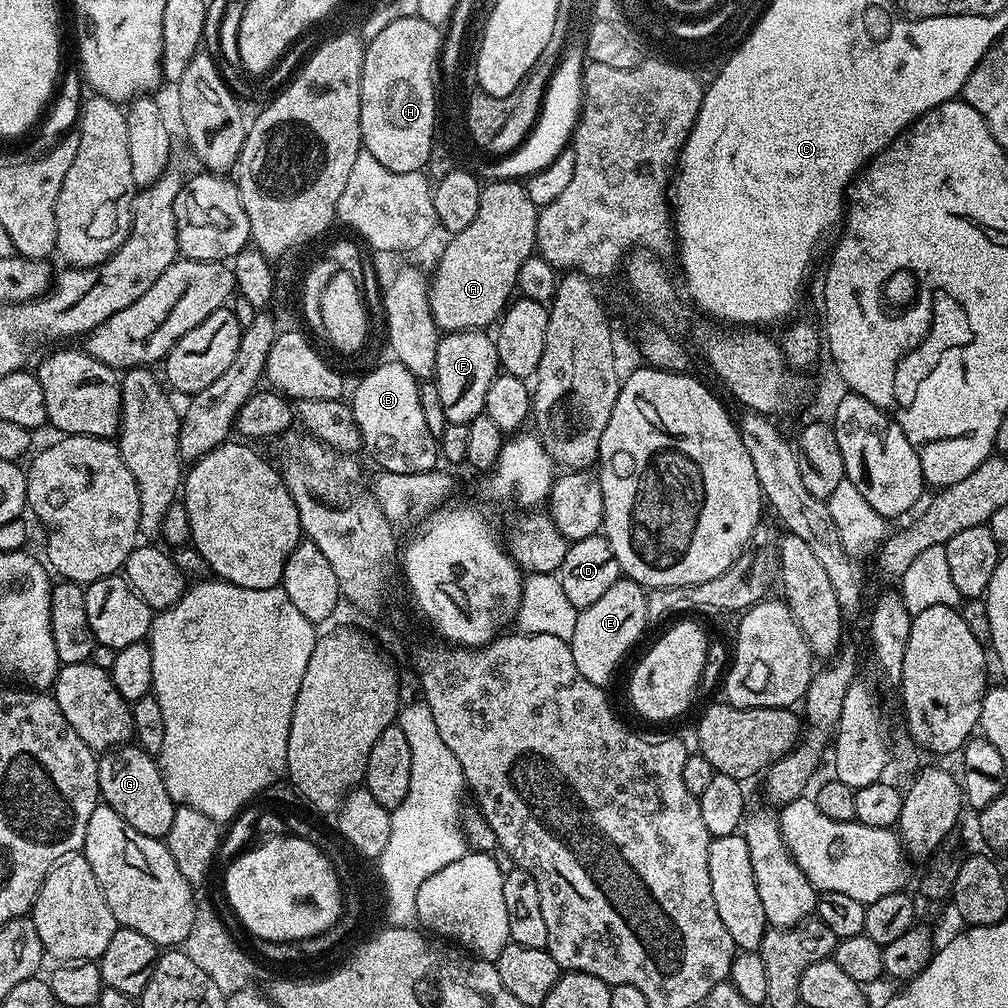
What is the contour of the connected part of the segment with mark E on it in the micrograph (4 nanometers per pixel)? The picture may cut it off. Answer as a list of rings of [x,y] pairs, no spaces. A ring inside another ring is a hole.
[[[627,578],[616,580],[614,586],[594,602],[594,606],[577,611],[570,643],[578,674],[582,674],[586,682],[594,682],[594,686],[607,689],[620,659],[639,642],[644,623],[649,623],[649,620],[648,592],[644,585]]]

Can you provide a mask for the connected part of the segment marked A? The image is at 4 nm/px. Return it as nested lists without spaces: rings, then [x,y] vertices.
[[[493,179],[481,187],[478,214],[474,214],[474,222],[449,239],[452,241],[445,246],[436,264],[436,273],[430,276],[428,305],[441,333],[484,330],[489,327],[487,324],[495,325],[499,321],[517,291],[522,264],[528,256],[533,255],[536,248],[537,215],[538,210],[534,202],[530,202],[527,187],[519,179]]]

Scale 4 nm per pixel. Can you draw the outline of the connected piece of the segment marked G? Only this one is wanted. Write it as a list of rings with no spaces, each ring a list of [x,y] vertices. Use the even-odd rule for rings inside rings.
[[[132,742],[109,748],[98,760],[98,782],[101,801],[130,822],[138,834],[146,834],[155,840],[165,839],[178,805],[170,798],[159,763],[152,755]]]

